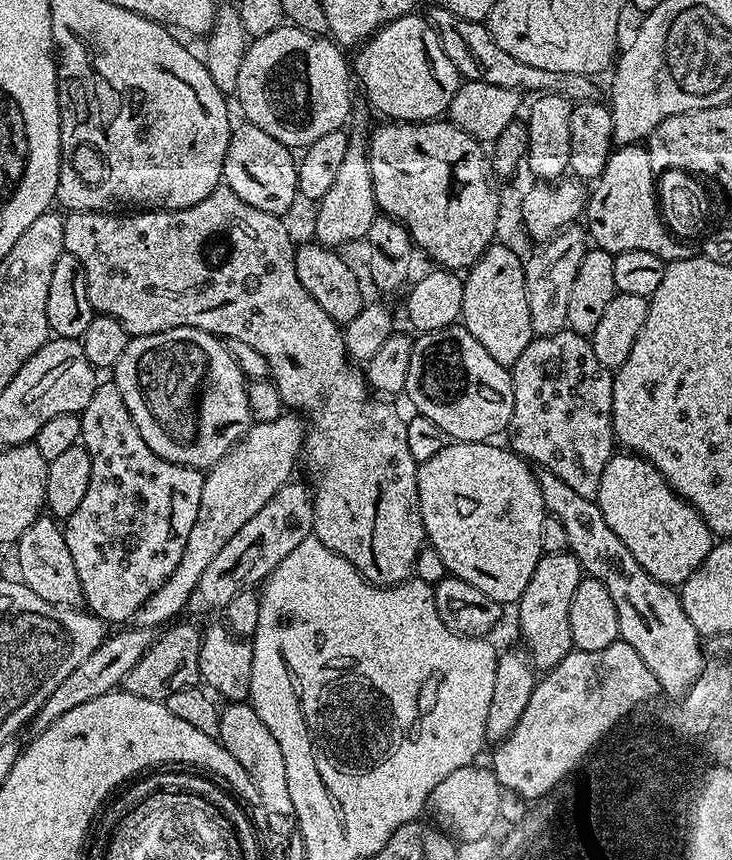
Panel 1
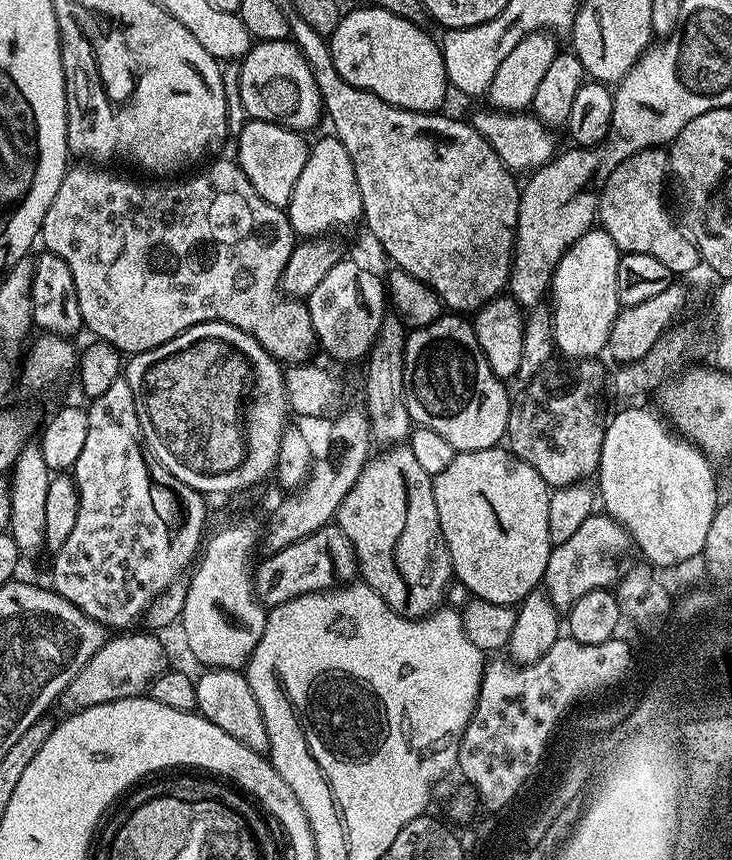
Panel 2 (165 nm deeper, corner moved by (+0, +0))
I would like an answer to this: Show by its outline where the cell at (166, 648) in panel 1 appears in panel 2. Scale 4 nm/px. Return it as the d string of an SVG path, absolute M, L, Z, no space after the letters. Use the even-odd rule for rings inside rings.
M151 631L131 632L113 635L116 636L113 640L112 637L105 639L104 645L92 655L90 662L74 674L58 701L59 707L65 708L65 713L81 712L90 706L145 695L155 676L165 671L163 642L151 636L156 635Z

